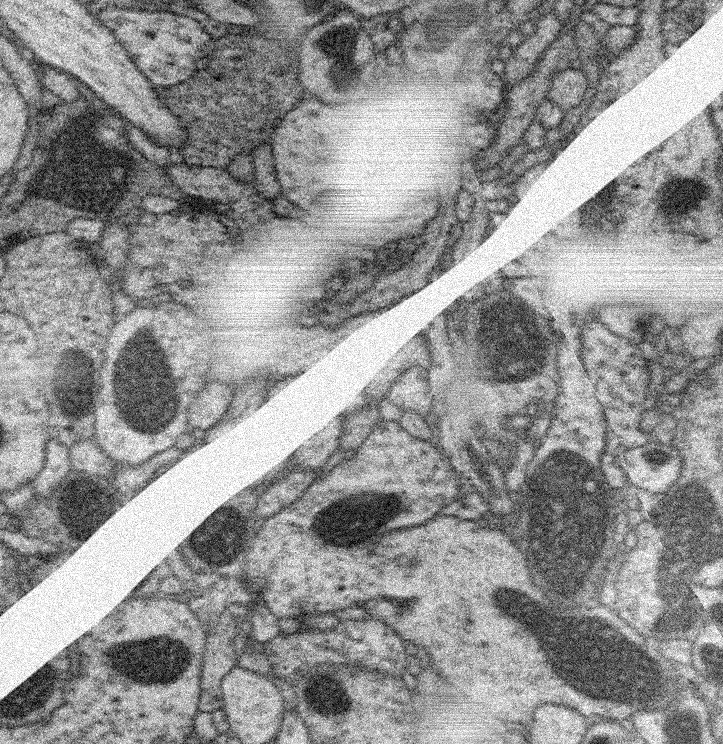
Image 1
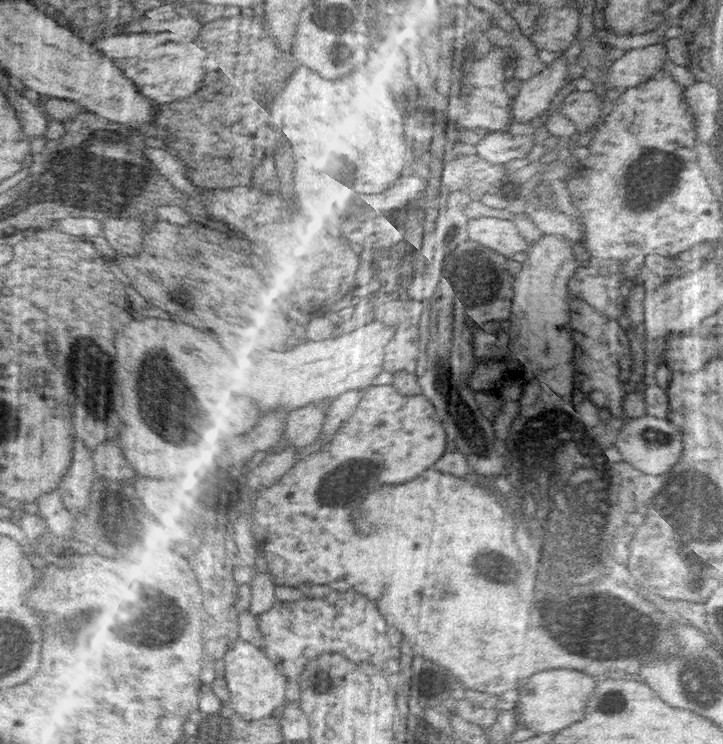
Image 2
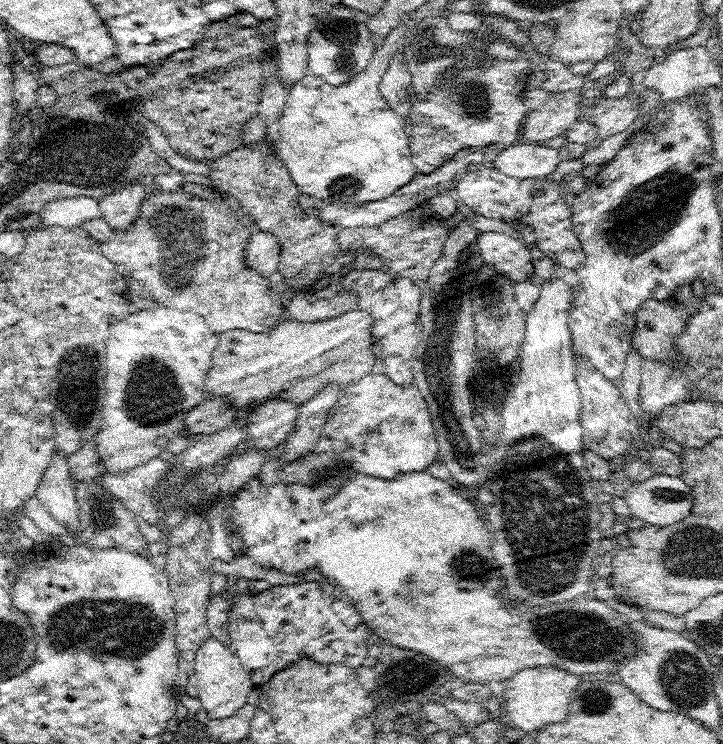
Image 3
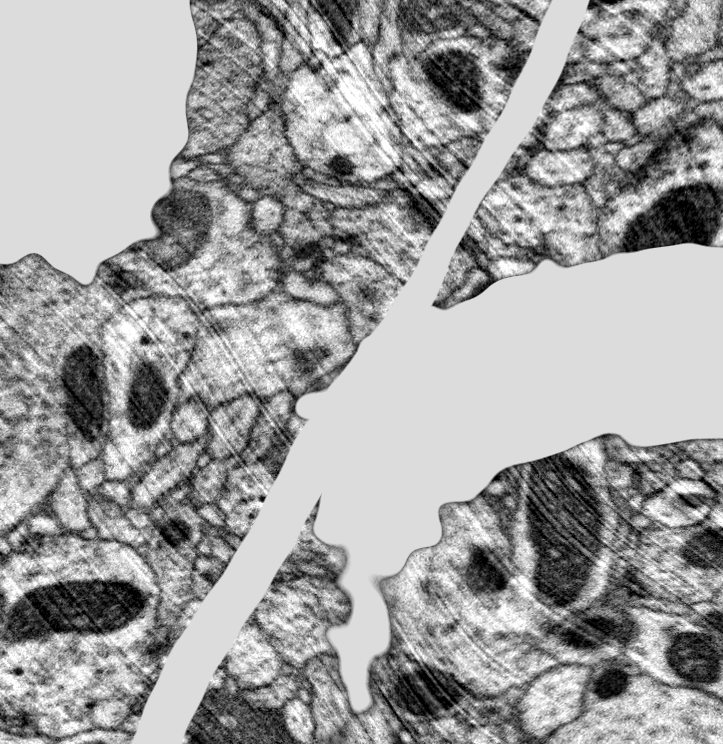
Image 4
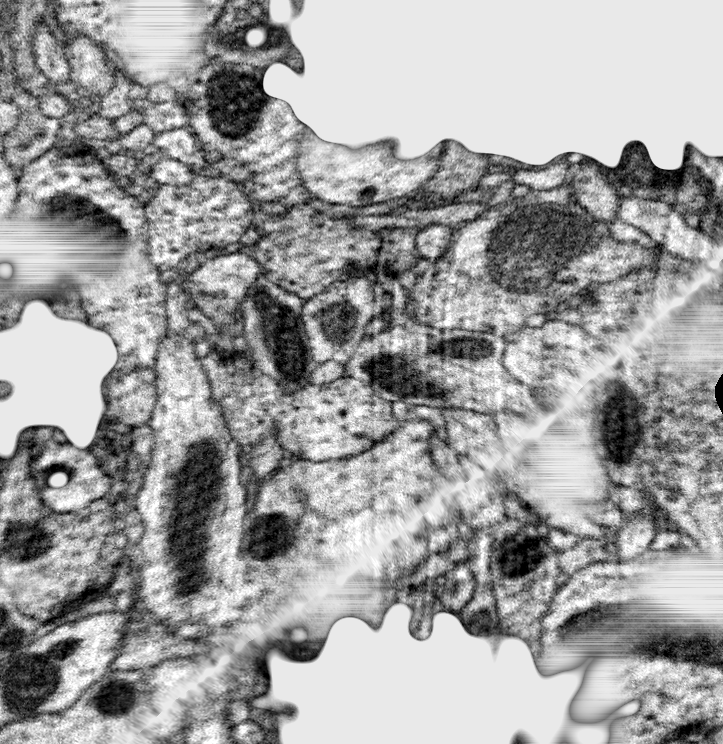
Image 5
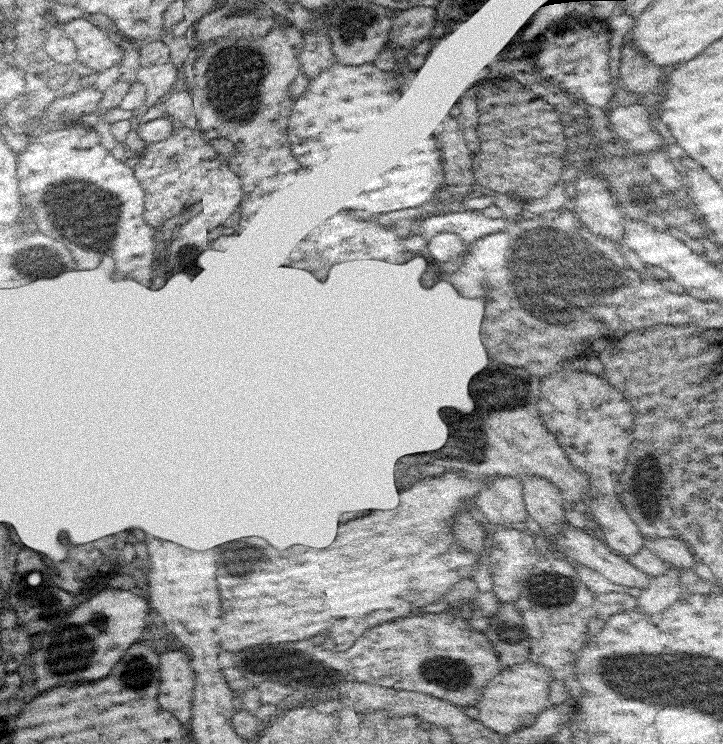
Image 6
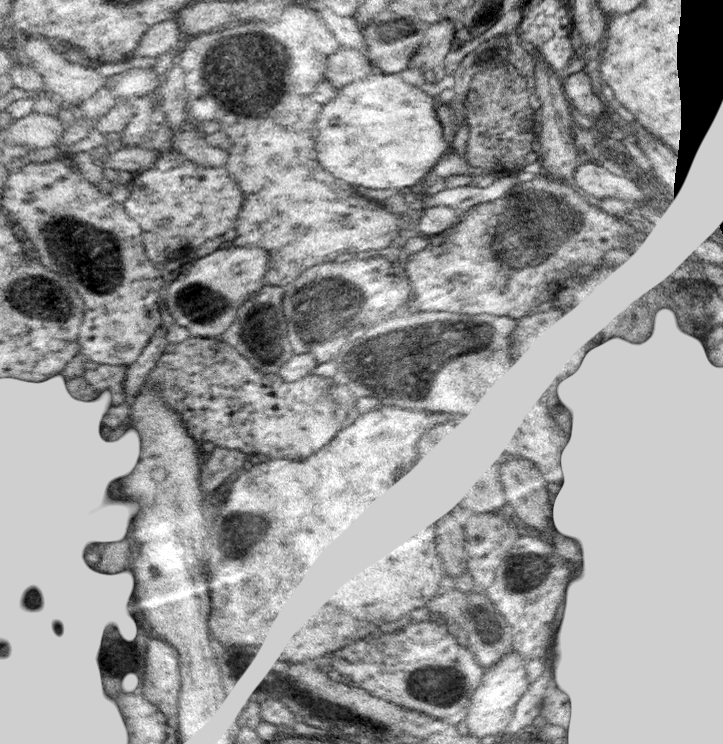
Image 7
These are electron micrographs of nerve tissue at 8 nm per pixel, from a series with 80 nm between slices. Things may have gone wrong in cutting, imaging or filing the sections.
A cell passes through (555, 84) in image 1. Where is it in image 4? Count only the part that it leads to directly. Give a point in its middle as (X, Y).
(655, 114)

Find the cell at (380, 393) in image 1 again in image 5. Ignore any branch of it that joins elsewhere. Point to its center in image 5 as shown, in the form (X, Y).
(417, 365)

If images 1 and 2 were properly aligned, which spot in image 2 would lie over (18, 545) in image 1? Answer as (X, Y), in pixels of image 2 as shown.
(44, 547)

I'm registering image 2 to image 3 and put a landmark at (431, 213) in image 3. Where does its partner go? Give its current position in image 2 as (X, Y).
(417, 204)

